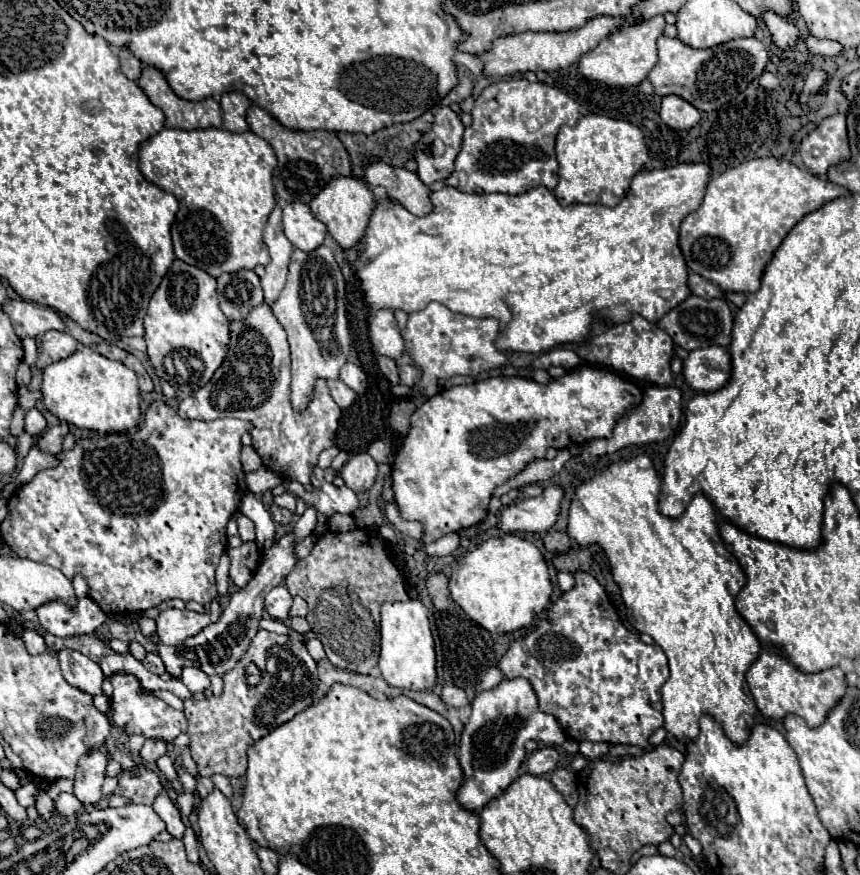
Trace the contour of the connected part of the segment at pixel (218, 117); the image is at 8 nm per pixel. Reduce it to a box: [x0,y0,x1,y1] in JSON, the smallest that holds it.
[138,66,222,130]

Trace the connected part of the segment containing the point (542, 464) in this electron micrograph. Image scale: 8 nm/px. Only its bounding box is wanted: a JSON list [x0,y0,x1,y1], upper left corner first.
[494,448,572,498]

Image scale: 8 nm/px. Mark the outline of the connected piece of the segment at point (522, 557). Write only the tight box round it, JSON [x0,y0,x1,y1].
[450,534,552,634]

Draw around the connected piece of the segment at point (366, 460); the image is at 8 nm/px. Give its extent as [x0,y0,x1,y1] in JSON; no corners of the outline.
[340,452,378,494]

